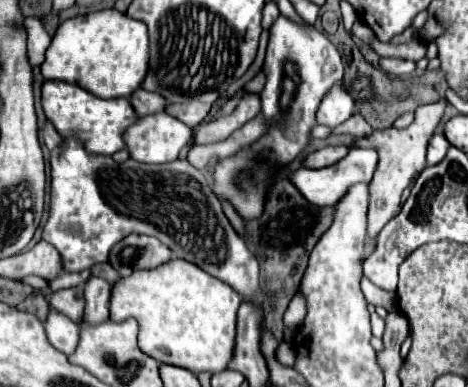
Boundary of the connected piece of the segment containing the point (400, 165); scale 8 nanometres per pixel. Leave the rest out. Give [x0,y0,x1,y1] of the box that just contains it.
[351,99,447,237]

